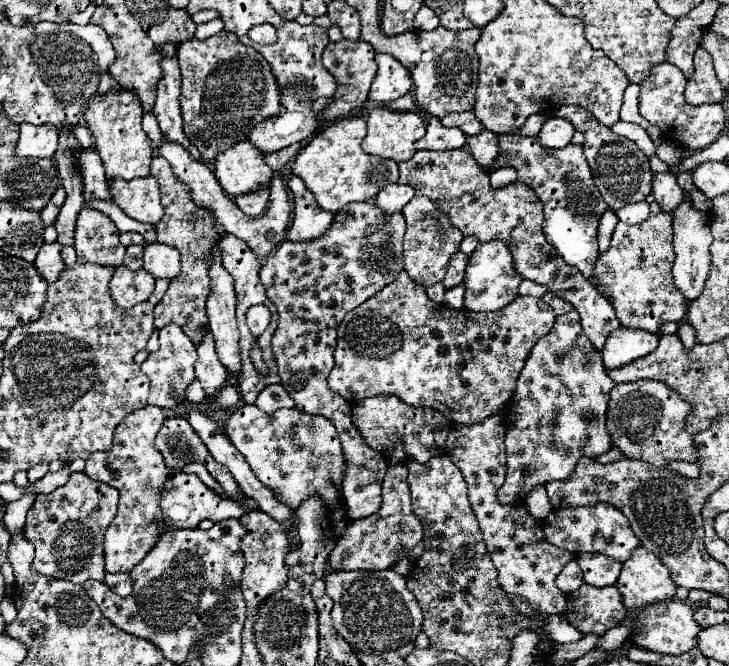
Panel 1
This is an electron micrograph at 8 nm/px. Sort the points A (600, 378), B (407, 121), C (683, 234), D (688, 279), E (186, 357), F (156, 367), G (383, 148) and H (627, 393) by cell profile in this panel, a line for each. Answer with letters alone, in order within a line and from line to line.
A
B G
C D
E F
H

